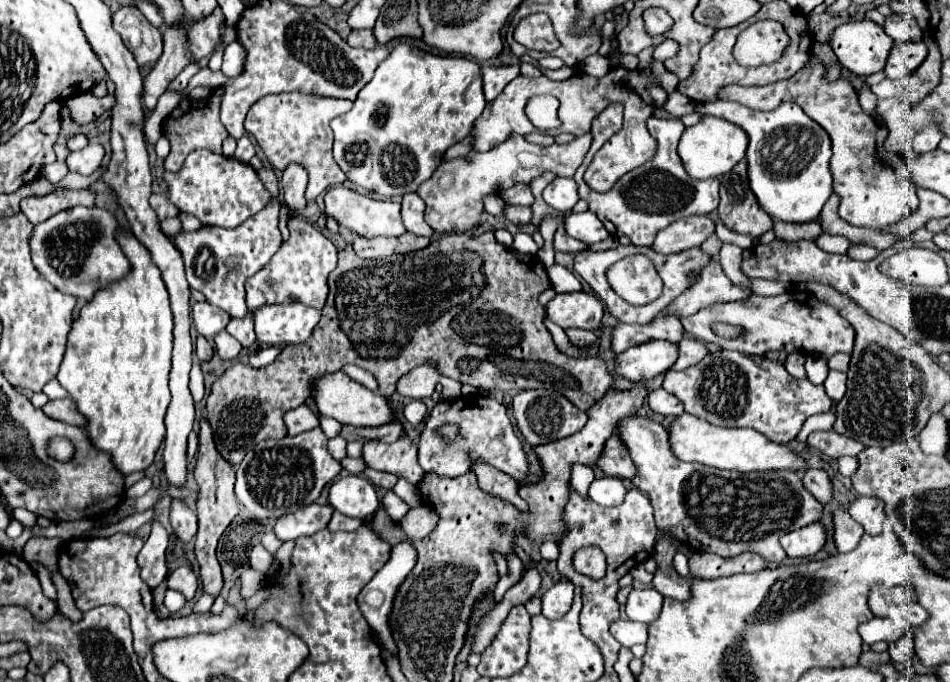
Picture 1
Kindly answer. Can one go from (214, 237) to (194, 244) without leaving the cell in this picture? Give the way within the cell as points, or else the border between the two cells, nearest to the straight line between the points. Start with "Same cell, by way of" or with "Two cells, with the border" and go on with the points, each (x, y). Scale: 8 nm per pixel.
Same cell, by way of (203, 237)

